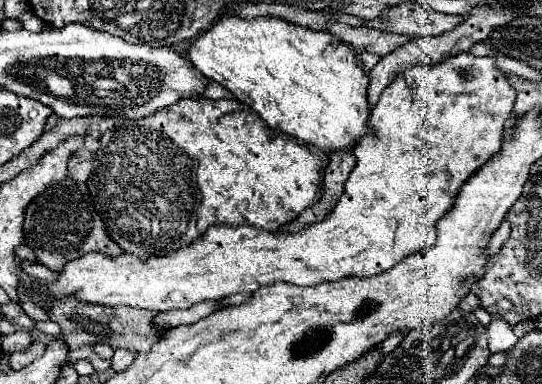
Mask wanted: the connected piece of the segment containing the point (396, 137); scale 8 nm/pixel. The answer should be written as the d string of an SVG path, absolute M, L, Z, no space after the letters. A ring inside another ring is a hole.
M460 53L456 57L450 57L442 63L436 65L414 65L410 69L406 69L402 75L398 75L394 79L394 83L390 87L386 87L380 95L380 101L376 103L376 107L372 109L372 115L368 119L368 125L372 129L372 133L364 135L360 139L360 143L354 147L354 155L356 155L356 167L352 169L350 177L344 183L344 193L340 195L338 203L334 205L334 209L326 215L324 221L318 221L314 225L308 225L304 229L300 229L298 233L290 233L290 231L266 231L266 229L258 229L252 225L212 225L204 235L200 235L196 241L192 241L190 245L170 253L170 255L160 255L160 257L148 257L146 261L140 261L136 255L128 255L122 253L118 257L110 257L106 253L100 251L92 251L86 253L84 257L78 257L70 263L66 263L62 267L62 271L58 271L58 279L54 281L40 281L40 279L32 279L34 283L34 295L40 297L44 303L52 301L52 299L62 299L62 297L70 297L74 295L78 301L82 303L94 303L94 305L106 305L106 307L118 307L118 305L128 305L134 309L152 309L152 311L174 311L174 309L188 309L194 303L206 301L206 299L224 299L230 297L234 293L254 293L260 287L278 283L278 281L286 281L286 283L298 283L298 285L314 285L314 283L322 283L322 281L334 281L334 279L342 279L348 275L356 275L356 277L372 277L378 275L390 267L394 267L394 263L398 263L402 257L434 243L436 239L436 223L438 219L442 219L442 215L446 215L452 207L454 207L454 199L460 191L460 187L466 183L466 179L470 179L482 165L486 165L486 161L490 157L494 157L502 145L502 127L504 121L510 117L512 113L512 105L514 105L514 89L510 87L506 75L494 65L494 57L476 57L472 53Z

